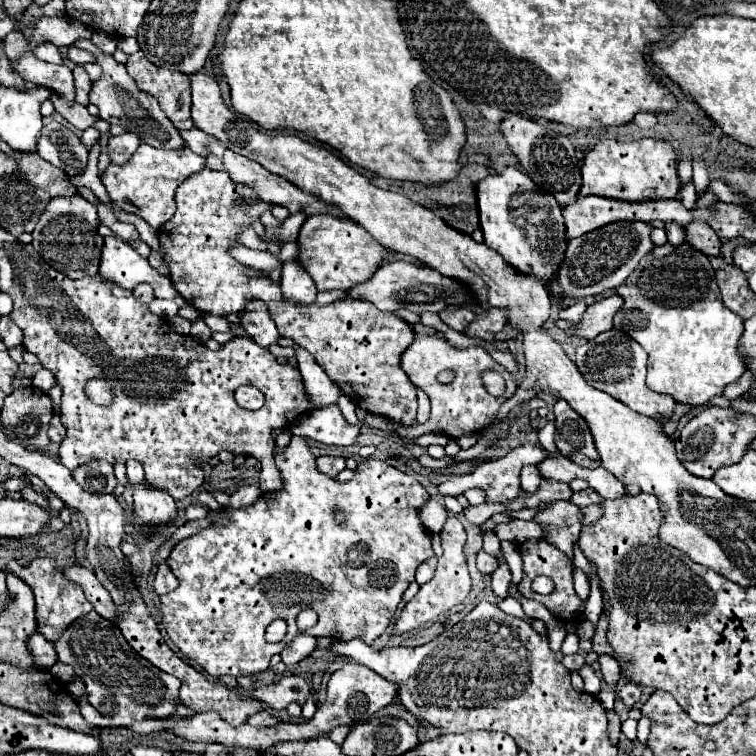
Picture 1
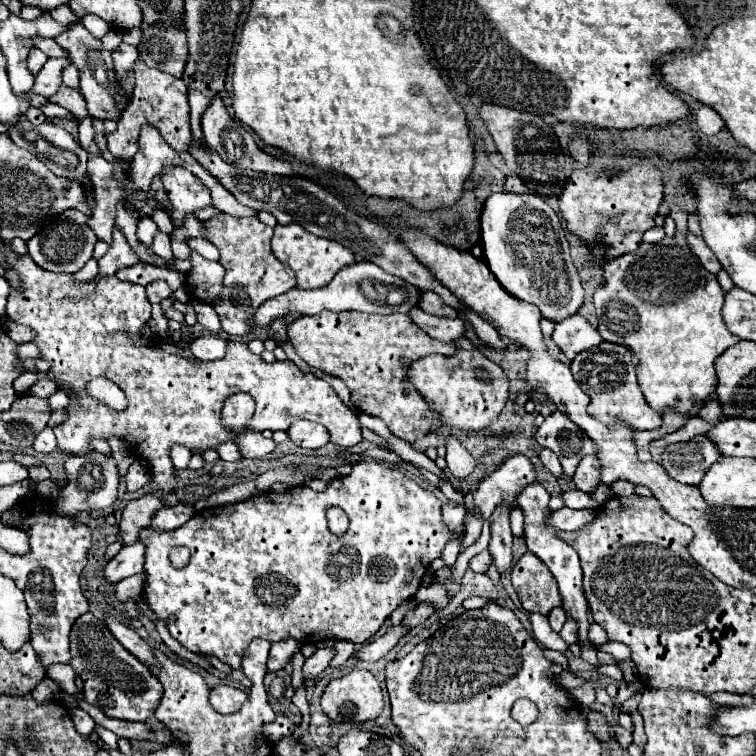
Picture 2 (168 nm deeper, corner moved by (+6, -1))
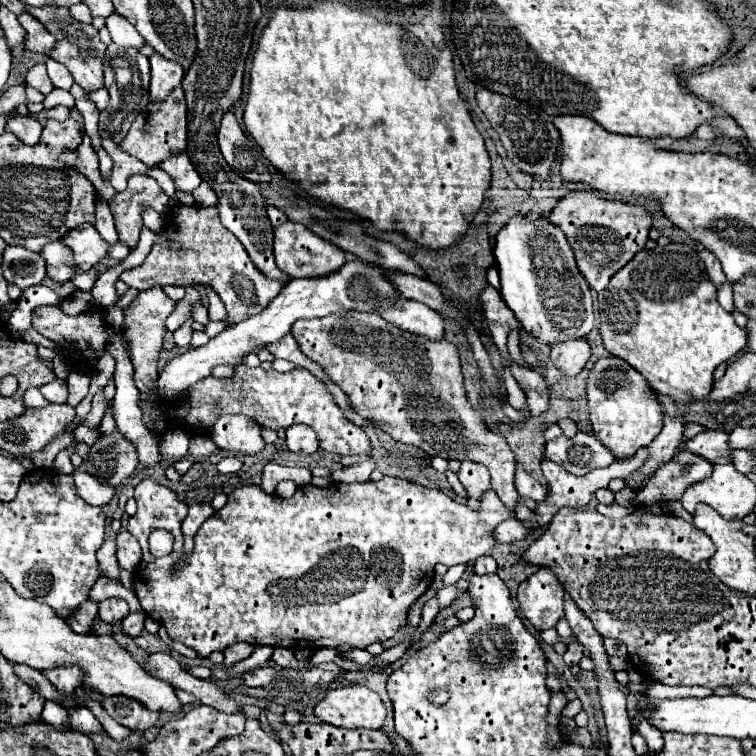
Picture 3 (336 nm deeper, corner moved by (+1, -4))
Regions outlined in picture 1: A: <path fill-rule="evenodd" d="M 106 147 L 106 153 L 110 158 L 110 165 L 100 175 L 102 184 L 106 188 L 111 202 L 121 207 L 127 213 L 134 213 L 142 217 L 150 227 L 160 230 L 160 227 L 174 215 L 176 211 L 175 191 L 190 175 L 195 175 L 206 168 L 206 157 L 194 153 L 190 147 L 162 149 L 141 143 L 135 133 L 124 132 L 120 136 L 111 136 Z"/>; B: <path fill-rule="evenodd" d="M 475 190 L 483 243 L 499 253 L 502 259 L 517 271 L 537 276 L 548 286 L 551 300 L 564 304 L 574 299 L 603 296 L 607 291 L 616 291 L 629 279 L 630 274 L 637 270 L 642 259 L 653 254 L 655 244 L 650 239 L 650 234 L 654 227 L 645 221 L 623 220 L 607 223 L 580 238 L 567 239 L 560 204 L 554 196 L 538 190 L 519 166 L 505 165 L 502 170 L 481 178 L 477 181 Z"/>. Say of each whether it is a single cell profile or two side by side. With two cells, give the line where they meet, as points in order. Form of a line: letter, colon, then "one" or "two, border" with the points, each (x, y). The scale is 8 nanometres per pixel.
A: two, border (141, 143), (127, 161), (120, 165), (110, 164)
B: two, border (569, 239), (562, 255), (562, 260), (552, 273), (548, 286)

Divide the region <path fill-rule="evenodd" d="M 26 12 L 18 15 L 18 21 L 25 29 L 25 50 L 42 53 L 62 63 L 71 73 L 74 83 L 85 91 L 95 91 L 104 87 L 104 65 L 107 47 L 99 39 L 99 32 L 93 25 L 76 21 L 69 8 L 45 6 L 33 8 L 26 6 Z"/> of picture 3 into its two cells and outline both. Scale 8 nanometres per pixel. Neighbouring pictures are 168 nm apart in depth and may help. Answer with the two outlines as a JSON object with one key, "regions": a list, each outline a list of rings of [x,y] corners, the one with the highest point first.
{"regions":[[[[26,6],[28,13],[43,23],[52,35],[57,39],[55,47],[51,50],[49,58],[62,63],[71,73],[74,83],[83,87],[85,91],[95,91],[104,87],[104,65],[107,47],[99,39],[99,32],[93,25],[76,21],[69,12],[69,8],[45,6],[33,8]]],[[[28,11],[18,15],[18,21],[26,32],[25,50],[49,56],[57,41],[52,33]]]]}

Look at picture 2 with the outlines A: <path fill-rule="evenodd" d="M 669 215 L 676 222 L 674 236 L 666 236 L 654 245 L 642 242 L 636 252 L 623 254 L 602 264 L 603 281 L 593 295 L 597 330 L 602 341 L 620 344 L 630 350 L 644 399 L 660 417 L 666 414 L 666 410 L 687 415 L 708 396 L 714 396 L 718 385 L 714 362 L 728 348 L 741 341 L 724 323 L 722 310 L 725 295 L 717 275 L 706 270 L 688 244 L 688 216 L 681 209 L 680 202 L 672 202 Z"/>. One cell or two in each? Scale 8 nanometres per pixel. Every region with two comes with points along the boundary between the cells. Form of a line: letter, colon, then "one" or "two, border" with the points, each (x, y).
A: one

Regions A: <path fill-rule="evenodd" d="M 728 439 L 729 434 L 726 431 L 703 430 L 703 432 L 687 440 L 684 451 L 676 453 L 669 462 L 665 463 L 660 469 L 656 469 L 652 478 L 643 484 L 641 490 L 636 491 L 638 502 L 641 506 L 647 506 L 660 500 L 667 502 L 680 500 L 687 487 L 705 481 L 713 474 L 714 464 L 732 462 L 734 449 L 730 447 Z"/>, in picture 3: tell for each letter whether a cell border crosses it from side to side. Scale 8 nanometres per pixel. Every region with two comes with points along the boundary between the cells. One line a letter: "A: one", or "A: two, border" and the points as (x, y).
A: two, border (684, 450), (691, 450), (713, 464)

